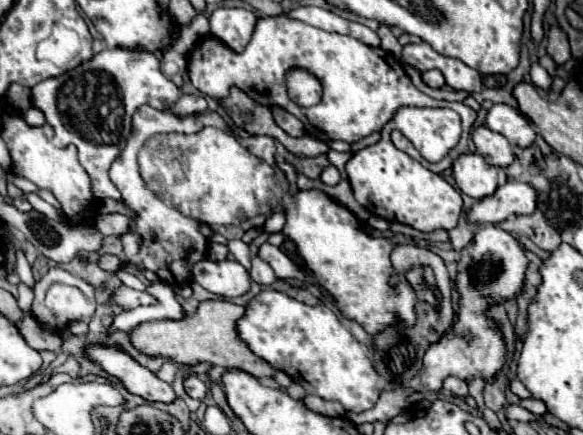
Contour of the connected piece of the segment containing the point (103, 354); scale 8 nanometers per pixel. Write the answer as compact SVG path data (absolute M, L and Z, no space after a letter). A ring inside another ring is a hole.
M90 345L86 347L86 355L96 361L108 375L114 375L122 381L122 385L134 393L144 397L150 403L172 403L176 399L174 389L158 379L154 373L138 365L130 355L114 347Z

